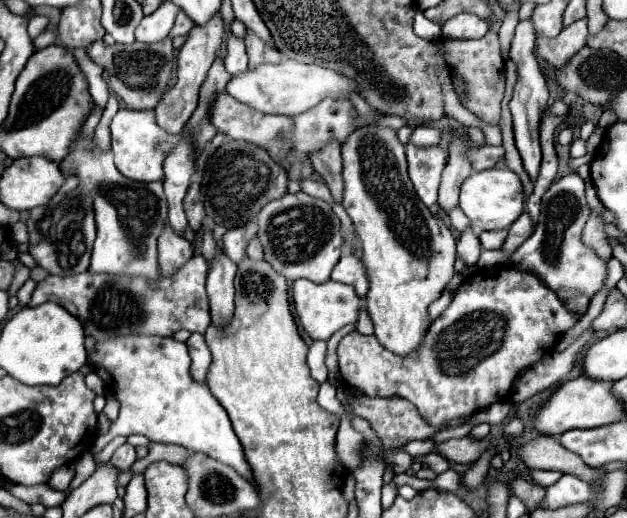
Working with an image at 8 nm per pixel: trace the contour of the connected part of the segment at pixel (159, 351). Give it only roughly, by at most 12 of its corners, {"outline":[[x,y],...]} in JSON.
{"outline":[[172,337],[96,343],[118,435],[182,445],[254,473],[224,407]]}

